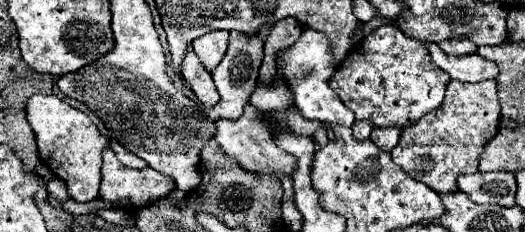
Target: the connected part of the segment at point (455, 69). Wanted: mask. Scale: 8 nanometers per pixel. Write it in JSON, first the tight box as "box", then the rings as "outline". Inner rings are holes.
{"box":[424,43,496,81],"outline":[[[424,43],[432,61],[448,73],[452,79],[458,81],[486,81],[486,79],[496,79],[496,63],[480,57],[478,53],[474,55],[462,55],[462,57],[450,57],[446,55],[436,43]]]}

